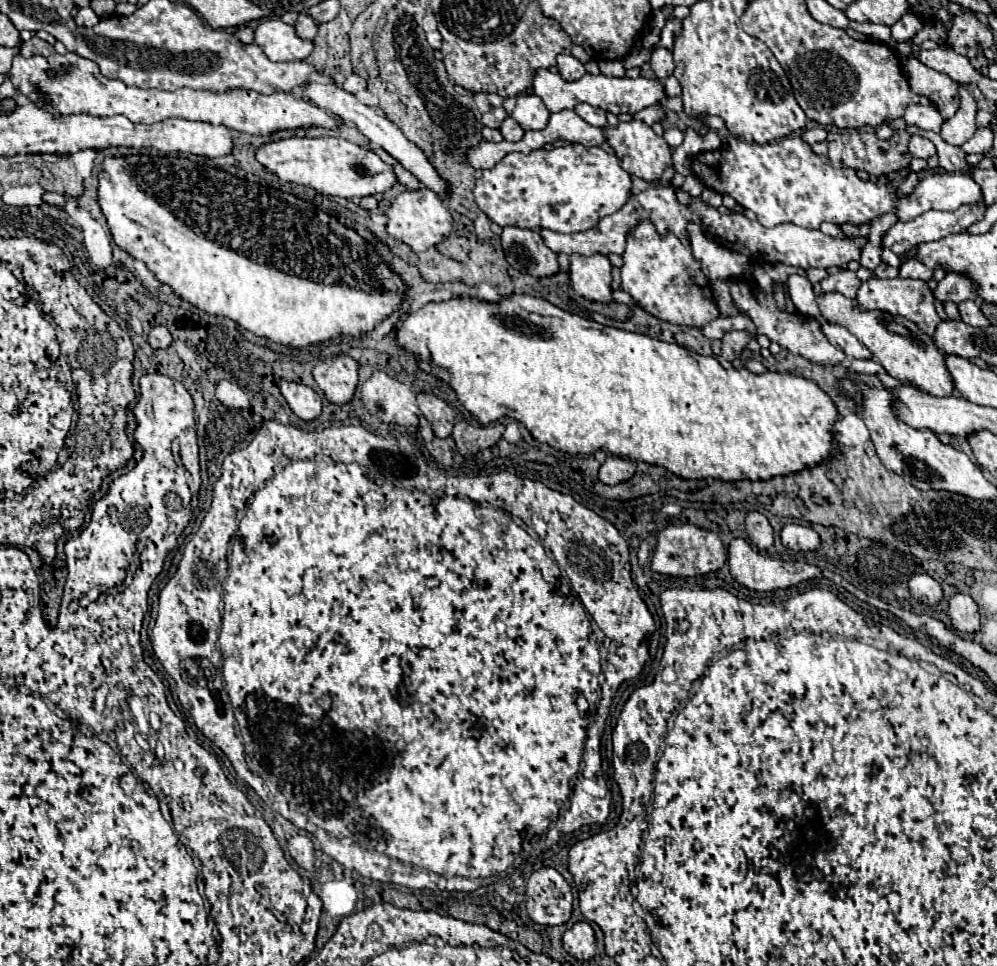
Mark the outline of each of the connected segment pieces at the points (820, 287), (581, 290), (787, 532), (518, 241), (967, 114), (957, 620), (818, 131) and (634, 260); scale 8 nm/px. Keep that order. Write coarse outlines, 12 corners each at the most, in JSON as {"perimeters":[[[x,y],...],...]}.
{"perimeters":[[[838,271],[816,283],[818,291],[838,291],[854,299],[862,281],[854,271]],[[570,255],[572,289],[594,303],[614,303],[606,255]],[[784,525],[782,545],[792,551],[810,551],[820,545],[812,527]],[[504,227],[502,247],[516,271],[548,277],[556,253],[538,231]],[[960,87],[960,109],[944,121],[940,137],[964,145],[976,133],[976,103]],[[968,593],[952,595],[954,629],[976,633],[978,605]],[[822,127],[806,129],[802,139],[810,145],[824,141],[828,131]],[[652,223],[628,235],[622,289],[650,315],[720,315],[688,243]]]}

